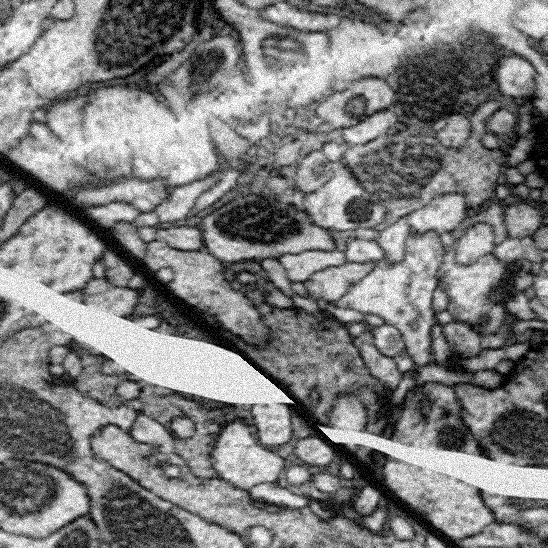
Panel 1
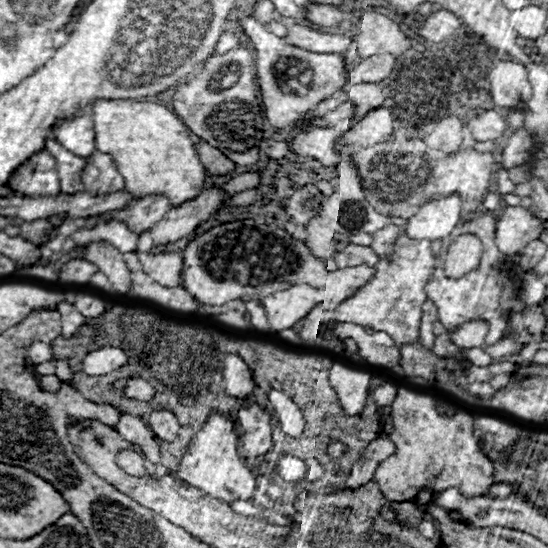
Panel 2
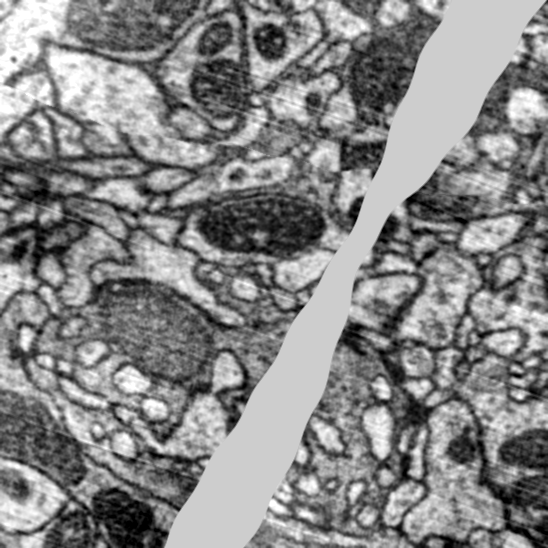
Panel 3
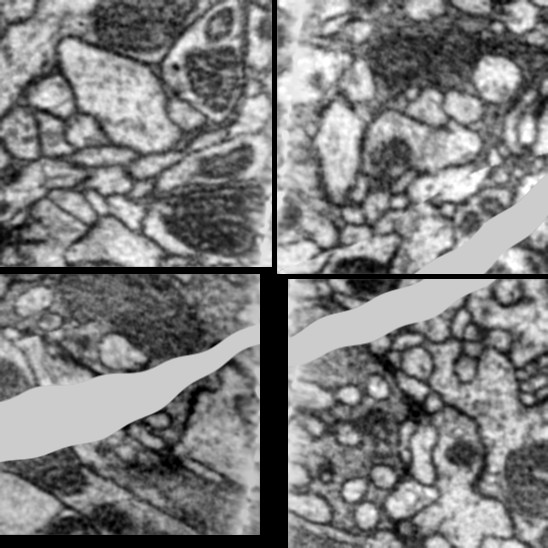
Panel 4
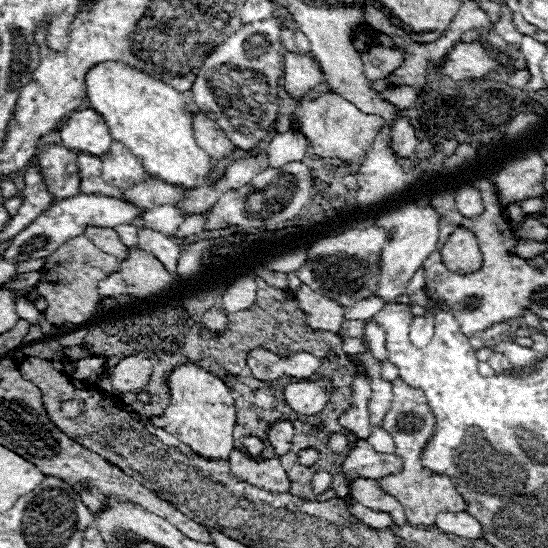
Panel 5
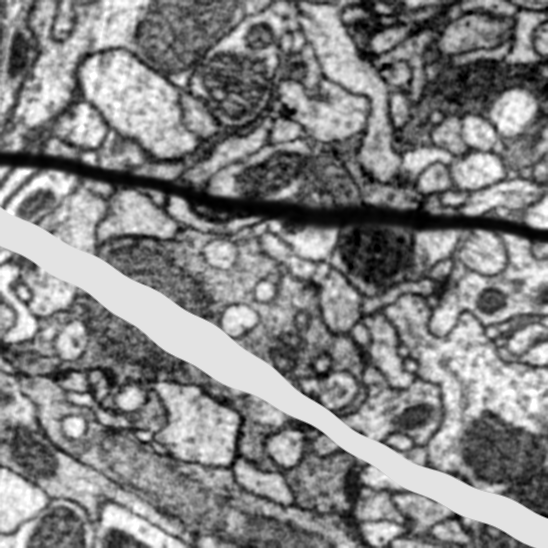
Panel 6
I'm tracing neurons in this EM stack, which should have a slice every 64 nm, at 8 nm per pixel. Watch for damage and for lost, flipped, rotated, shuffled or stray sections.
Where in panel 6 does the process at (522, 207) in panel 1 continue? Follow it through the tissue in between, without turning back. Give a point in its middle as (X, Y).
(547, 216)

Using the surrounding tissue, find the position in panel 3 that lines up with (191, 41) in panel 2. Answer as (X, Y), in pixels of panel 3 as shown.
(174, 9)

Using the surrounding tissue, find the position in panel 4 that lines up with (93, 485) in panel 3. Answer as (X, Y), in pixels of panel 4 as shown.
(93, 497)

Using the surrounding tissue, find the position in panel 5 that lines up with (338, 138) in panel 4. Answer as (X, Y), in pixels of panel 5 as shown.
(371, 191)

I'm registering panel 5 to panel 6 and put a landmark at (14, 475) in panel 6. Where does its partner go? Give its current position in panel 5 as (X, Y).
(7, 451)

